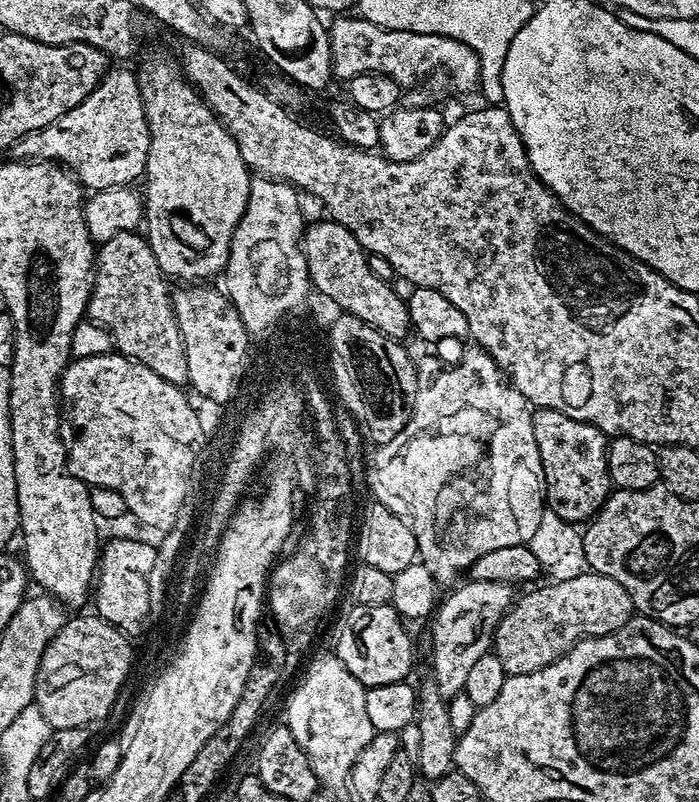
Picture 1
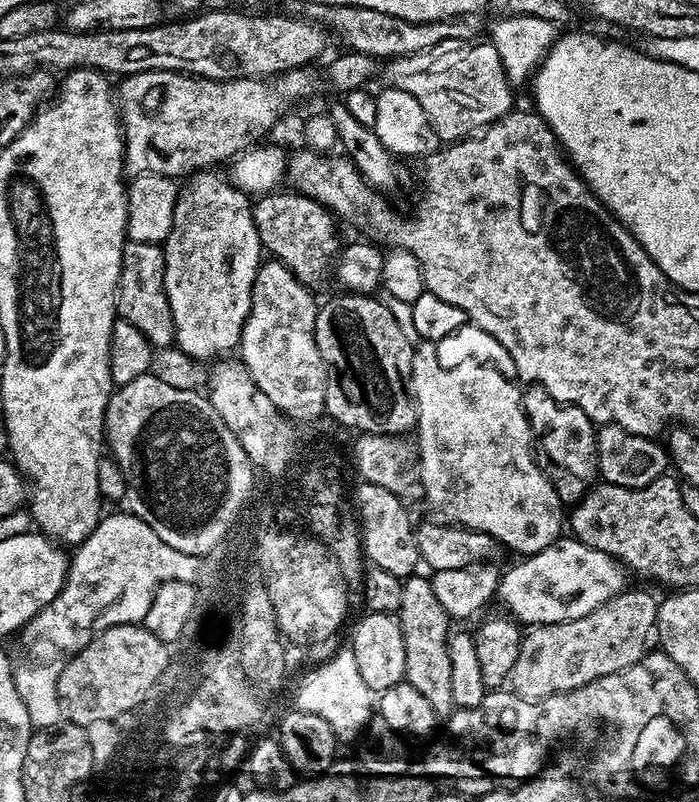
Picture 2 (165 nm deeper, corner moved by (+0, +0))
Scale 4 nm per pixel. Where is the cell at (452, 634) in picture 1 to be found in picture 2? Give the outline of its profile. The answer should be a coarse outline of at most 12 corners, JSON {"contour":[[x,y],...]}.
{"contour":[[558,539],[503,569],[524,626],[582,618],[626,588],[620,561]]}

